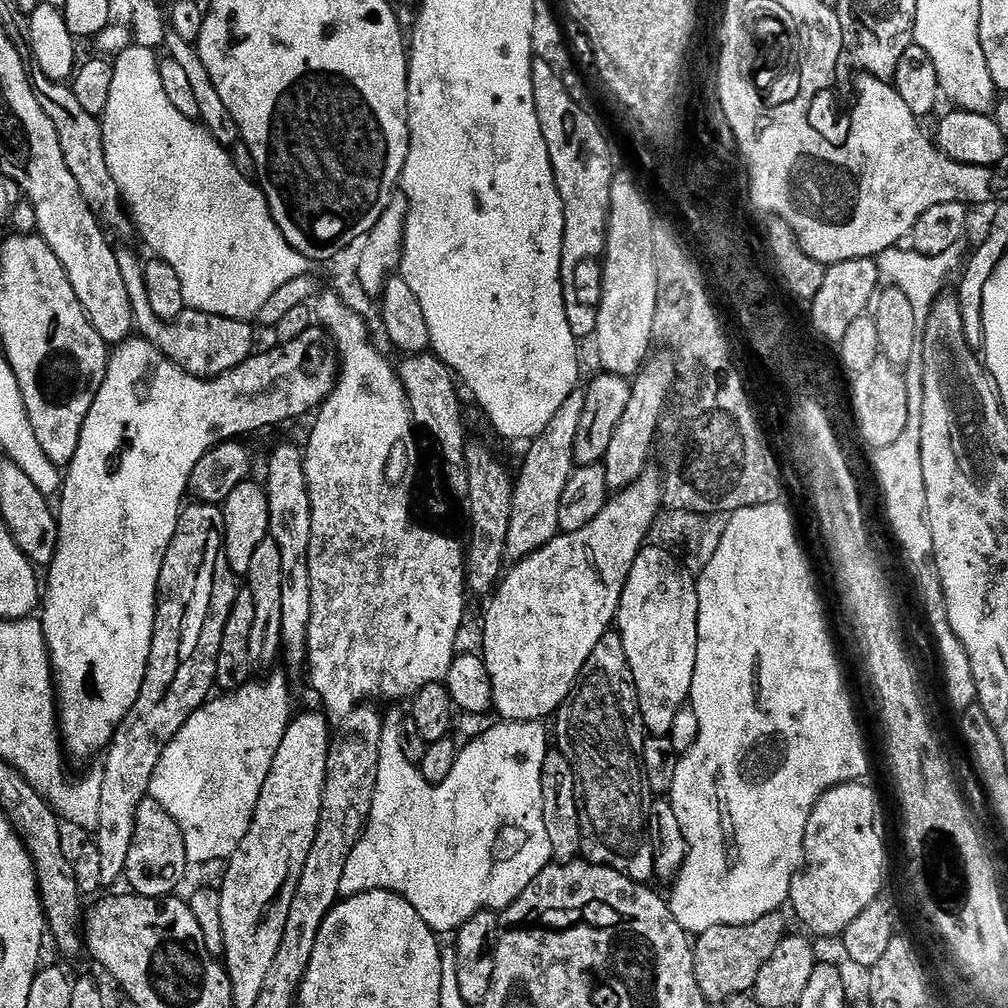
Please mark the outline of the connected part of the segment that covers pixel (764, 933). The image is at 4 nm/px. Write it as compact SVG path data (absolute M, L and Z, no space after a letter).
M783 911L766 914L758 922L746 926L714 926L699 933L694 940L696 954L696 981L709 1005L719 1006L724 1000L751 993L756 979L766 966L770 954L789 935L788 920Z

